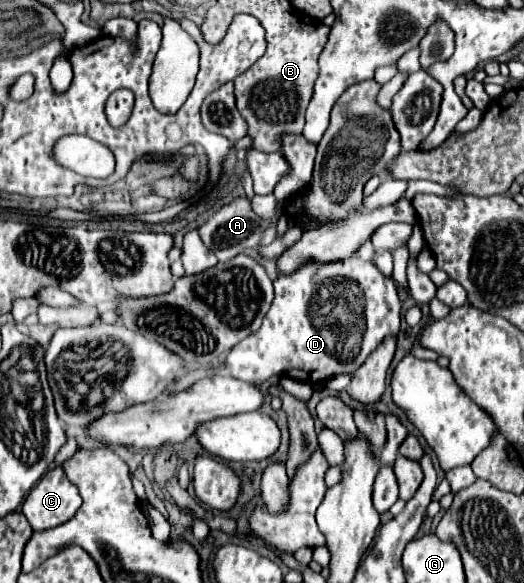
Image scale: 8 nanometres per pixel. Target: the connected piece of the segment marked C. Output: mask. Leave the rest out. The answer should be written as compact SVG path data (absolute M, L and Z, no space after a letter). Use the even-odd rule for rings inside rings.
M53 467L29 491L23 503L23 515L33 531L45 531L67 523L81 503L77 487L67 479L61 467Z

